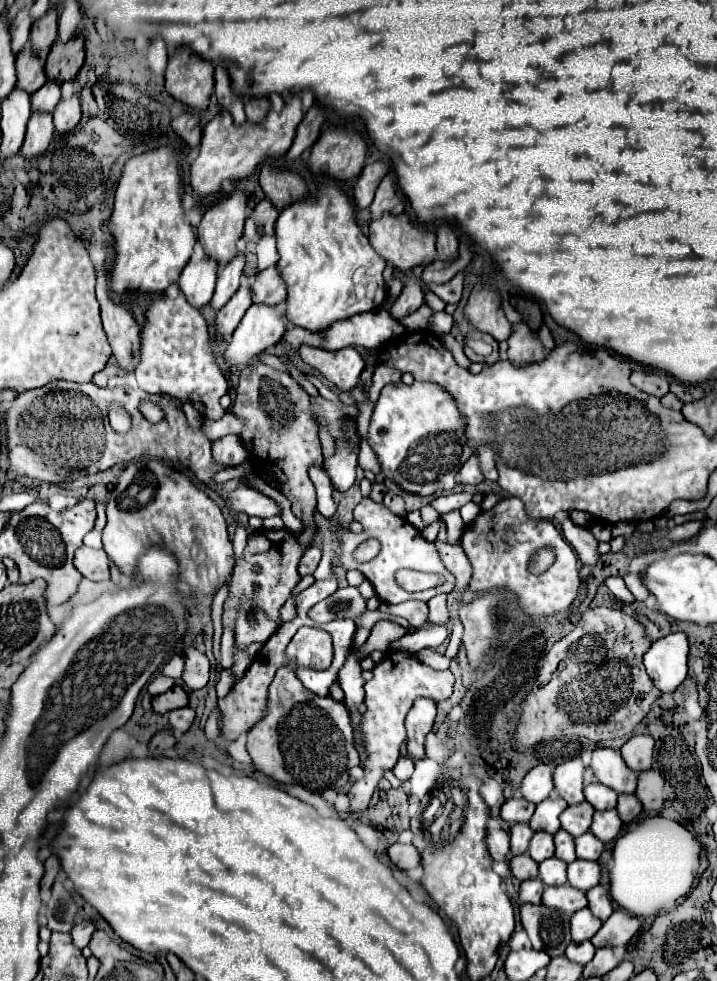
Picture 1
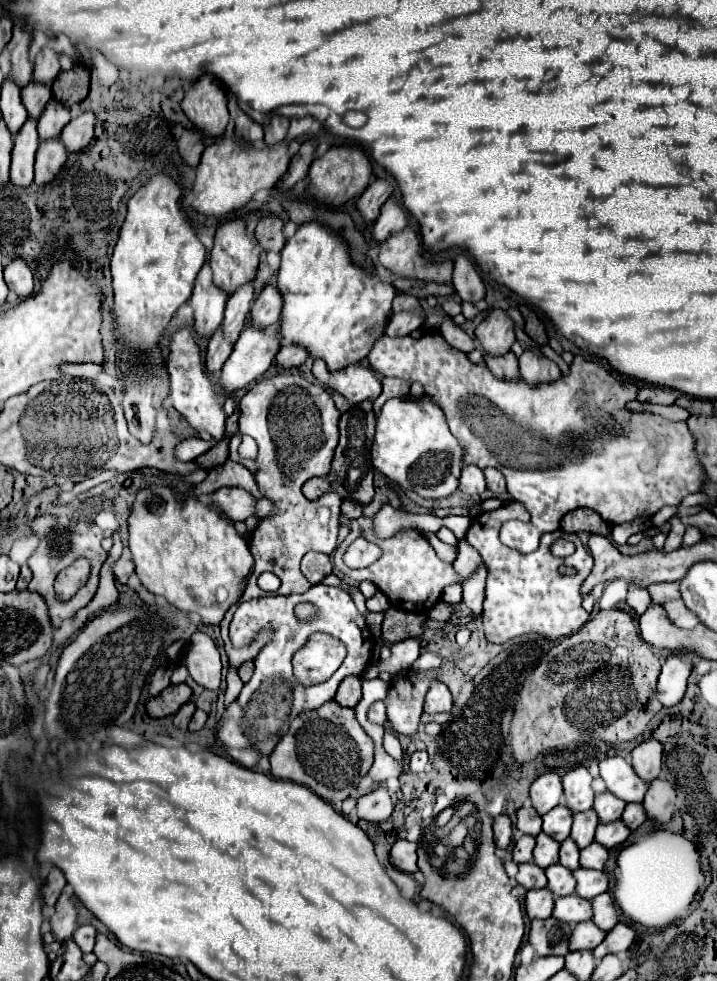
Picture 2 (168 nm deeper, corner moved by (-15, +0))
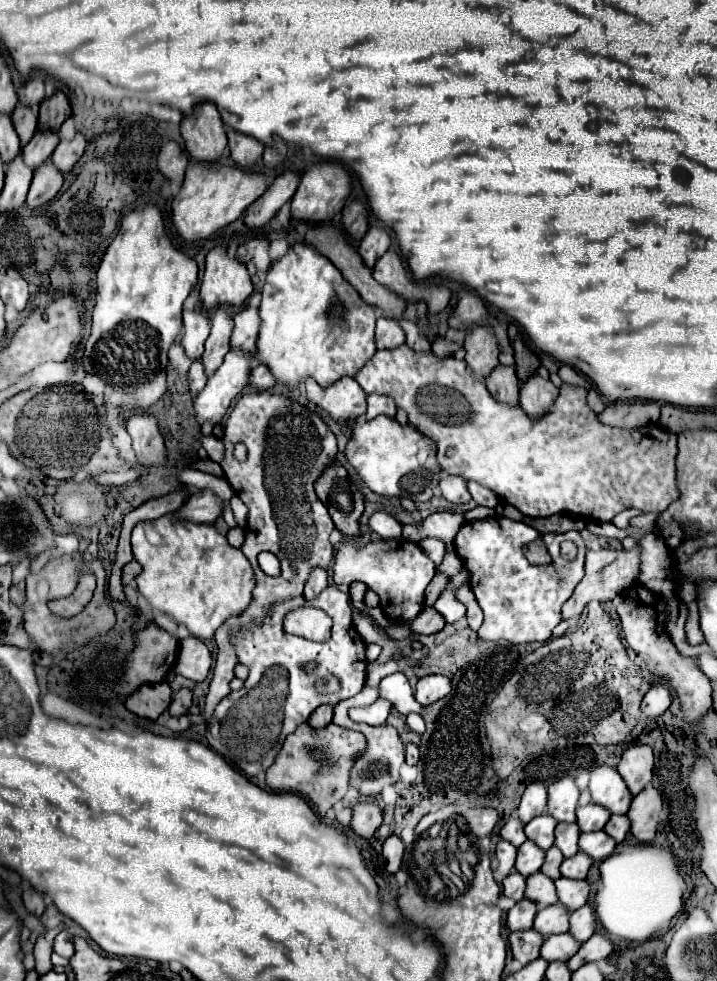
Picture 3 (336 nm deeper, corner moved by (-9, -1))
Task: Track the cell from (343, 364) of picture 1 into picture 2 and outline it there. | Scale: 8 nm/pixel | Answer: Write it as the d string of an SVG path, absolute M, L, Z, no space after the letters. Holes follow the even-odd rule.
M314 359L312 367L314 377L342 393L350 403L360 403L364 399L376 399L382 391L382 385L374 371L364 363L352 363L342 371L328 371L324 359Z

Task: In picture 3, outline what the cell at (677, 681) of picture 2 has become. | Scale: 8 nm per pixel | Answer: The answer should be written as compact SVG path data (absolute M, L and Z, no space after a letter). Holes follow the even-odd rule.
M658 682L658 684L654 684L654 686L646 692L640 710L642 710L642 714L648 716L648 718L658 718L658 716L662 716L662 714L670 708L670 702L672 702L672 698L670 698L668 686L666 686L664 682Z

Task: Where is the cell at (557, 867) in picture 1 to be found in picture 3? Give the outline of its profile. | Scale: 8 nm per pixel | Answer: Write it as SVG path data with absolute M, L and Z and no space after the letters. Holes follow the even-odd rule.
M536 872L526 878L526 894L524 896L528 900L536 902L538 908L546 908L546 906L552 906L558 902L554 882L548 876L544 876L542 872Z

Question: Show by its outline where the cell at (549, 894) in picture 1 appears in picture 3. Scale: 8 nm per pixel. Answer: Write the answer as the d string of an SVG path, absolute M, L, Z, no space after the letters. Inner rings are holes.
M554 904L554 906L544 908L536 914L532 928L538 930L544 938L548 938L554 934L568 932L568 926L570 926L568 918L570 918L570 912L566 912L562 904Z

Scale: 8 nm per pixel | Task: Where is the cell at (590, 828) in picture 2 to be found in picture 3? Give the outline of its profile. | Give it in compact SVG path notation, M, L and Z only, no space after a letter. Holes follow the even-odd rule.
M558 824L556 830L554 830L554 846L560 848L560 852L564 854L564 858L570 858L578 852L578 836L580 836L580 830L576 824Z

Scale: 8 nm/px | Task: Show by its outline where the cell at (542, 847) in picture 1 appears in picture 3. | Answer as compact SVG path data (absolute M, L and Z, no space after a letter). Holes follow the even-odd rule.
M526 840L520 848L518 848L518 856L516 856L516 864L514 864L514 870L518 874L522 874L524 878L528 878L530 874L538 872L540 866L544 864L544 852L534 846L534 842Z

